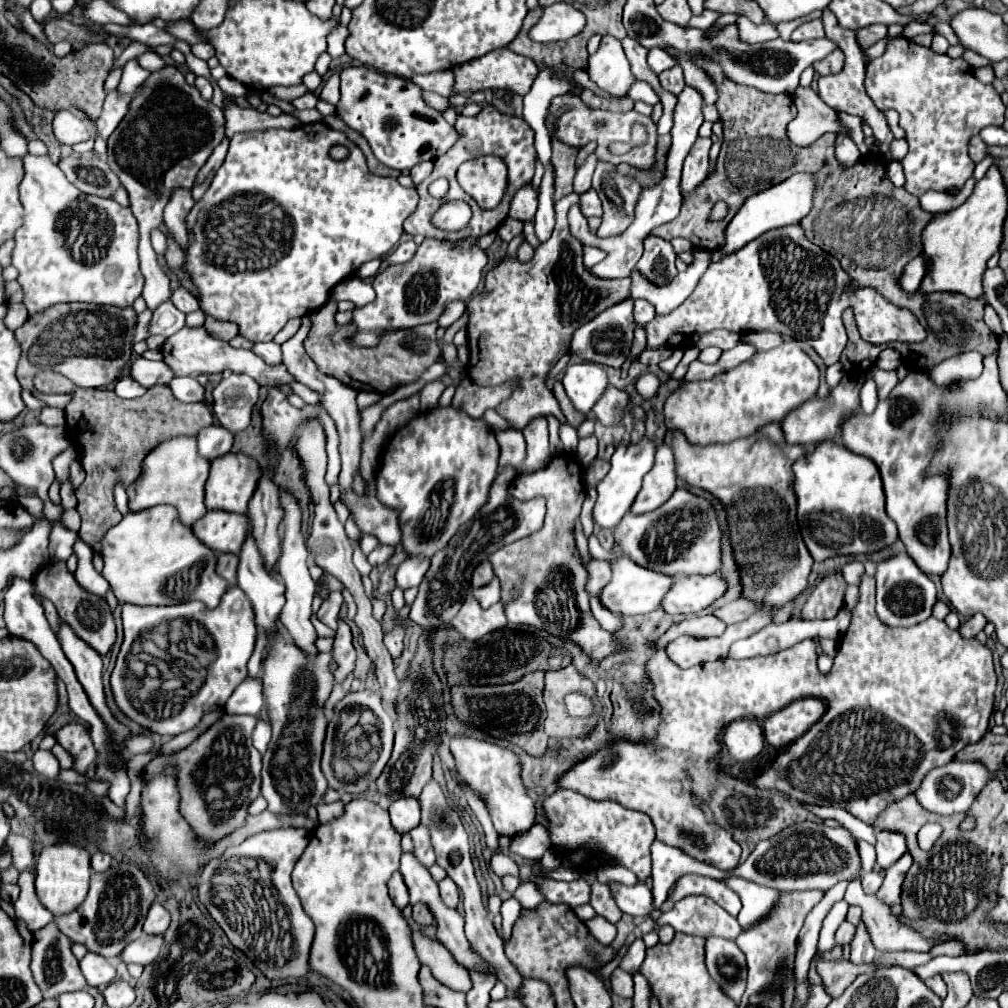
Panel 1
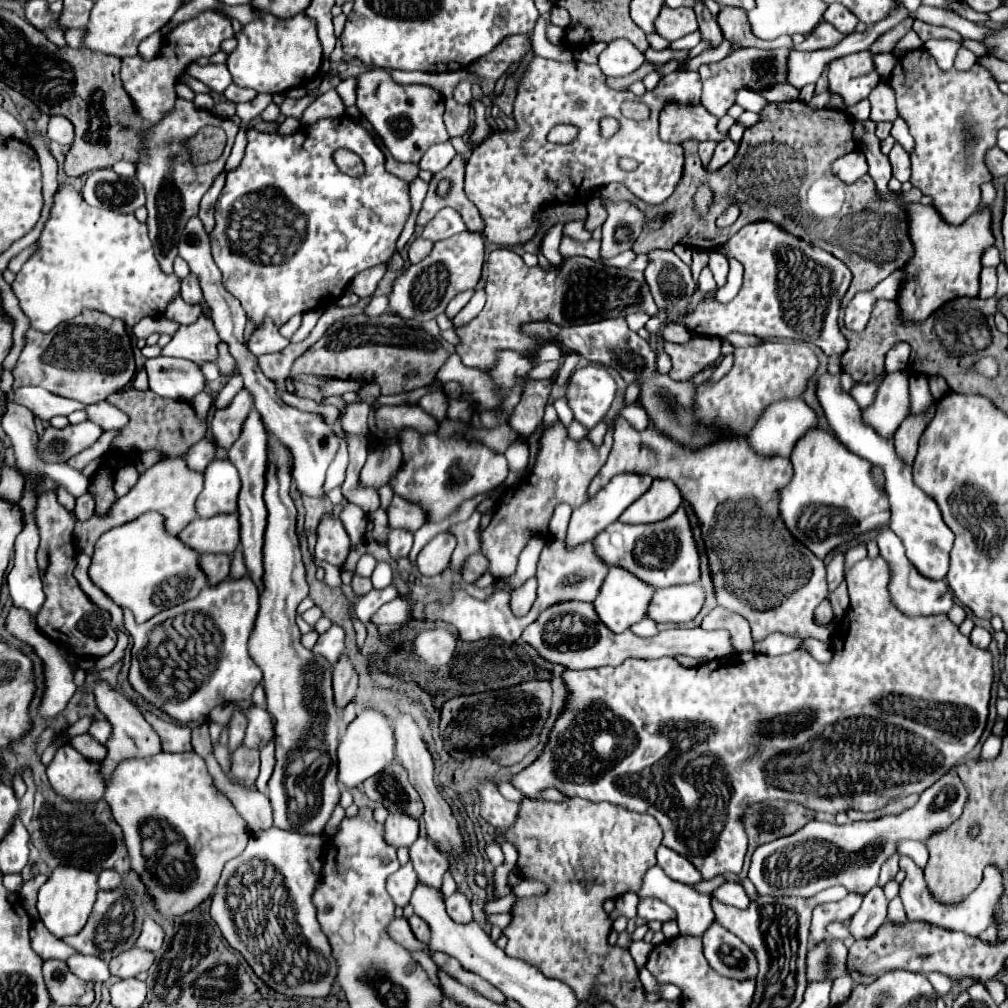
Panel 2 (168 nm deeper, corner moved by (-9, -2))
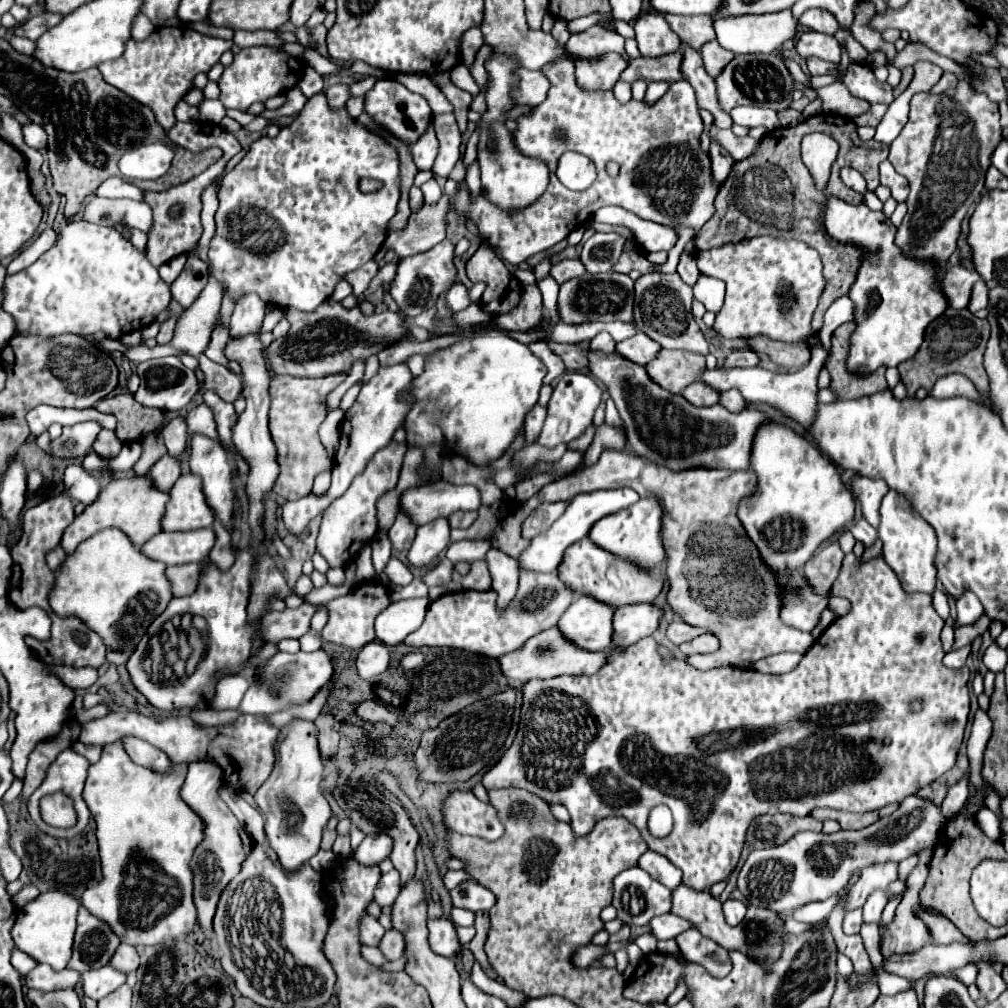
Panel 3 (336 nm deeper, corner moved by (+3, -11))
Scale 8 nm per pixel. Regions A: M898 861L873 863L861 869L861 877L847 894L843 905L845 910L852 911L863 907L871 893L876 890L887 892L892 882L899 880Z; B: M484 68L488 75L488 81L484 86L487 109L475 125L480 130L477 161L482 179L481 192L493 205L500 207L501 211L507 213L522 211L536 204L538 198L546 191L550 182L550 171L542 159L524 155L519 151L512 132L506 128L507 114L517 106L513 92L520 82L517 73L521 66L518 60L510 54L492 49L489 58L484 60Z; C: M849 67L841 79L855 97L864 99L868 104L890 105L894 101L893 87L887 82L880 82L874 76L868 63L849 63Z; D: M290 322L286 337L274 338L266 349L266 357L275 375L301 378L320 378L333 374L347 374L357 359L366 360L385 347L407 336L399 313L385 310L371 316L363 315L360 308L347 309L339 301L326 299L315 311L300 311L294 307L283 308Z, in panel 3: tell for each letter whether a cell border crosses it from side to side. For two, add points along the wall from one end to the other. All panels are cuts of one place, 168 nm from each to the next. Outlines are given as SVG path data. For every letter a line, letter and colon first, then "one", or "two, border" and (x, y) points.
A: one
B: one
C: one
D: one

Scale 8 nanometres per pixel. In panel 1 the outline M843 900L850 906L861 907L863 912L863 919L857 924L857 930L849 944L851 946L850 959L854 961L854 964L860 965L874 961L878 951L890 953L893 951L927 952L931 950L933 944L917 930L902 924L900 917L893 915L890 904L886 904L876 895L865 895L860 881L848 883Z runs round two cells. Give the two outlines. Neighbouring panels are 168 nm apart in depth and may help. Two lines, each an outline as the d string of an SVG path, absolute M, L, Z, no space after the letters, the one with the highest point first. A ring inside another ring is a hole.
M860 881L848 883L843 900L850 906L861 907L864 924L867 925L873 945L878 951L890 953L893 951L927 952L931 950L933 944L917 930L902 924L900 917L893 915L890 904L886 904L876 895L865 895Z
M864 919L860 921L857 924L855 935L849 944L851 946L850 959L857 965L874 961L876 953L878 953L871 940L871 935L869 935L867 925L864 924Z

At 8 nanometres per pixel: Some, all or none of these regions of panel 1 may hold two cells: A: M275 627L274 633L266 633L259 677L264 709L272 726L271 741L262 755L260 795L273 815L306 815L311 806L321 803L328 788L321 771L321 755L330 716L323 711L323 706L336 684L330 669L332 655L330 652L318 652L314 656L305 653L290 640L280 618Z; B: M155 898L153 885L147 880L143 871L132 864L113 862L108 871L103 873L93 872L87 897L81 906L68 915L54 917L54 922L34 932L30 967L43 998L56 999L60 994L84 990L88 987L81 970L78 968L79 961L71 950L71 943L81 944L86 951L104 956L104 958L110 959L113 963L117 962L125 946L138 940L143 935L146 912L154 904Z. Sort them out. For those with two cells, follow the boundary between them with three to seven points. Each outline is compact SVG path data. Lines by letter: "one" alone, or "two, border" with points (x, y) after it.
A: one
B: two, border (54, 922), (56, 927), (72, 942)

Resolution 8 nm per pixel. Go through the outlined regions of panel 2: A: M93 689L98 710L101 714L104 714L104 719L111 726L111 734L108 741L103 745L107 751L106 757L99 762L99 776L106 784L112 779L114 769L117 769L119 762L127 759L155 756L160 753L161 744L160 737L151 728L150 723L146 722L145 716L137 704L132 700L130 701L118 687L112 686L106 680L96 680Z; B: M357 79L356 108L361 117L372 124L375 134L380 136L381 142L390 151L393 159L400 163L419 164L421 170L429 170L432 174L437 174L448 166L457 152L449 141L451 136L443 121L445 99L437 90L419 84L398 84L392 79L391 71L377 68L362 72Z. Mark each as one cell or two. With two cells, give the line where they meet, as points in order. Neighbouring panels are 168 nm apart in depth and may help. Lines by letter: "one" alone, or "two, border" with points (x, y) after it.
A: one
B: two, border (449, 141), (432, 145), (421, 156), (419, 163)

